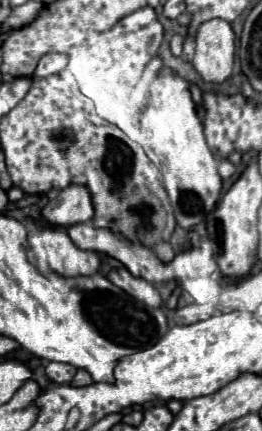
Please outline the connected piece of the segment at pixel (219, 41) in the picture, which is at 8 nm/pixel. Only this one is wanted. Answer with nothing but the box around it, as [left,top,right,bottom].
[193,19,235,83]

